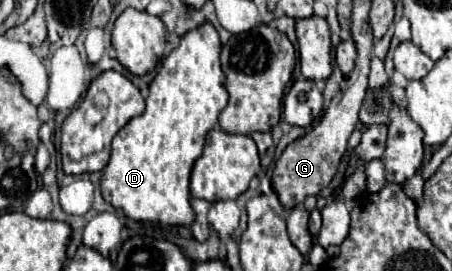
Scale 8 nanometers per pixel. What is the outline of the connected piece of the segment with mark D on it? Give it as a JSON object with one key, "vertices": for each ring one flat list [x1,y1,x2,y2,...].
{"vertices":[[205,21,197,29,181,35,179,45,163,59,163,65,149,85,143,115,133,117,115,137,109,165,101,177,103,197,135,221,155,221,165,225,189,225,195,219,189,205,189,175,195,159,201,155,205,135,217,125,219,113,225,109,229,93,225,89,225,73,221,69,221,41,215,27]]}

